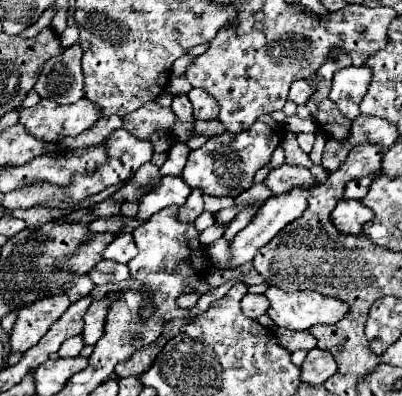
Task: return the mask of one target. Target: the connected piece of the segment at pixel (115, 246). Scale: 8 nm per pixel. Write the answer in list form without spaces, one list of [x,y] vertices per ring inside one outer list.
[[[120,233],[102,253],[102,259],[108,261],[116,261],[116,263],[128,263],[130,259],[134,259],[138,255],[136,243],[132,233]]]

